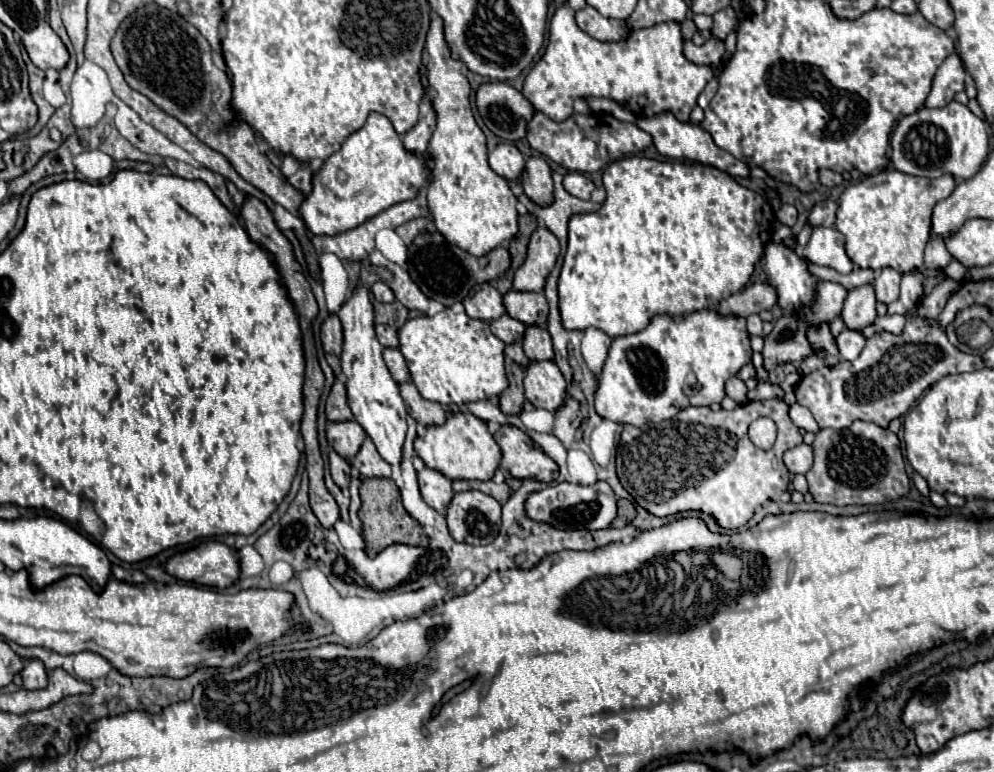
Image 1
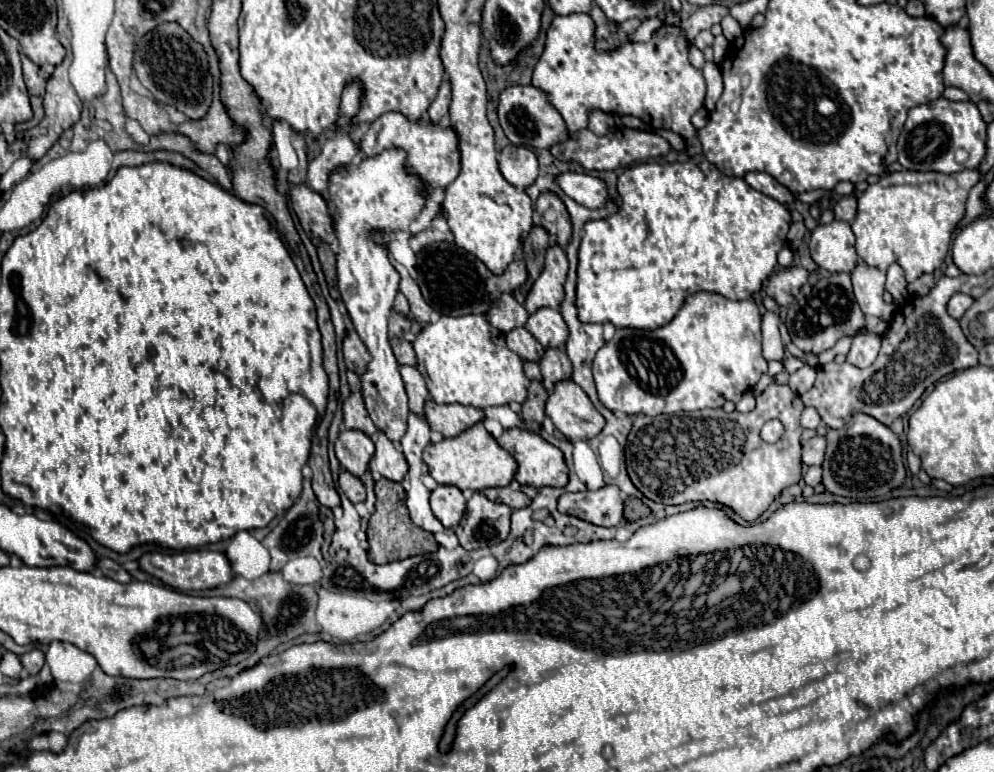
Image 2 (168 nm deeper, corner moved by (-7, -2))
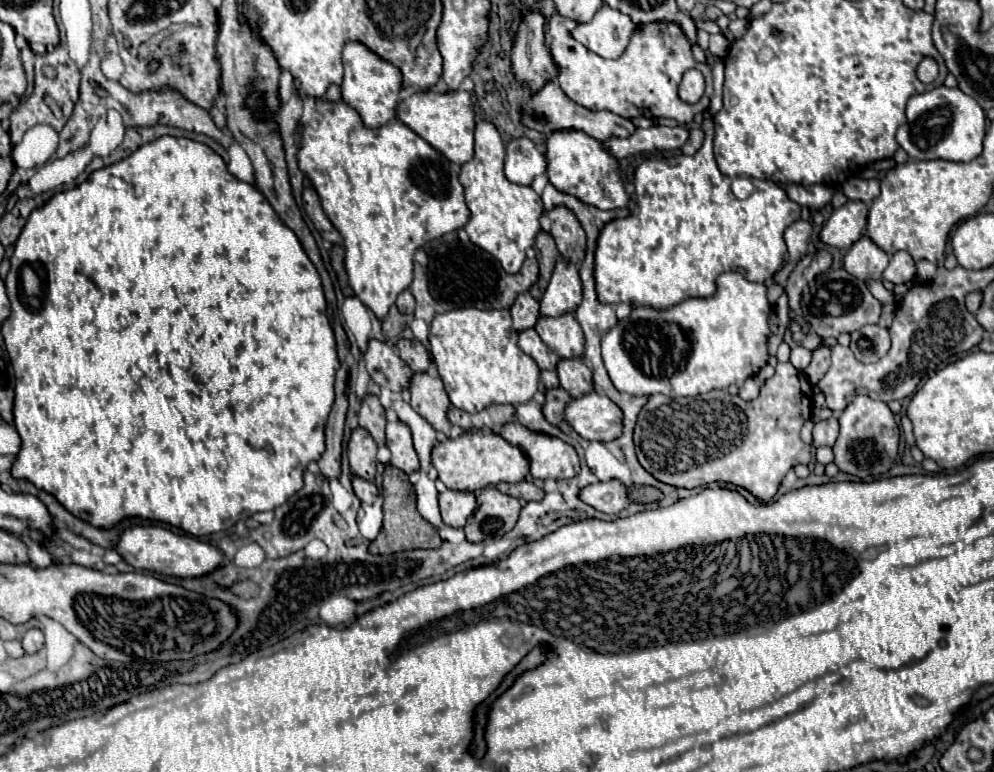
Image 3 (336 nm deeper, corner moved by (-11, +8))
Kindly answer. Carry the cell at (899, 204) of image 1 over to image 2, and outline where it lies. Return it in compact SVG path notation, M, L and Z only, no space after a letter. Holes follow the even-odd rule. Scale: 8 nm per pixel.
M904 169L900 173L890 173L890 179L870 185L858 197L858 213L852 221L856 253L870 267L880 271L898 263L904 269L908 283L918 279L922 273L932 273L948 253L952 231L964 217L968 191L978 183L978 179L978 171L970 169L952 175Z

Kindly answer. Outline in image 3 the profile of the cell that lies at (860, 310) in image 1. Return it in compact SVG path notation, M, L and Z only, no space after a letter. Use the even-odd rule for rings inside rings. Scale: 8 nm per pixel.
M862 235L844 255L844 269L858 279L880 279L890 257L866 235Z

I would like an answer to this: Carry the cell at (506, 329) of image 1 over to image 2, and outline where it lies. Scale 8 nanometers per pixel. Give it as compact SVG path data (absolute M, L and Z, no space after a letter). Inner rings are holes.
M516 327L516 329L508 331L506 333L506 343L522 359L526 359L526 361L540 361L542 347L524 327Z

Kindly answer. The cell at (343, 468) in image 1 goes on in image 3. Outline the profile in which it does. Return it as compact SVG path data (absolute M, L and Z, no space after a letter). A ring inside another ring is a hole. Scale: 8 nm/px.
M354 477L352 479L352 487L354 487L354 493L356 497L366 503L366 505L372 505L378 497L378 489L372 481L366 481L366 479L360 479L360 477Z

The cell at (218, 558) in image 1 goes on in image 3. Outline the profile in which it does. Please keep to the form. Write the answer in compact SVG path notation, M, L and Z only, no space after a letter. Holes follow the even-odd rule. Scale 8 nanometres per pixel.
M134 525L124 529L118 543L114 543L114 551L134 569L154 571L170 577L200 577L214 571L224 559L224 553L216 547L156 525Z

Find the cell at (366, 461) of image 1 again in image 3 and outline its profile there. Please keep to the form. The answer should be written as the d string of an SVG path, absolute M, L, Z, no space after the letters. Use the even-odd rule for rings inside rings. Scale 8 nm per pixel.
M402 421L388 423L386 425L386 445L392 451L390 463L394 467L402 469L408 475L420 469L420 461L414 451L414 445L412 445L412 435L410 435L408 425L404 425Z

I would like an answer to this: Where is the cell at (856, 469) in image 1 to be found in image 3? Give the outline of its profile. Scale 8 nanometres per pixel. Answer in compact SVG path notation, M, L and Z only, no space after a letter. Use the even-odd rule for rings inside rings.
M858 395L840 415L840 435L834 443L834 463L840 471L854 475L860 481L876 481L884 477L896 461L900 431L886 403Z

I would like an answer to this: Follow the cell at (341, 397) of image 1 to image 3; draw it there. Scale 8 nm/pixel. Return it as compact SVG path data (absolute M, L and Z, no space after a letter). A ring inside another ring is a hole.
M368 395L362 401L360 413L358 413L358 421L360 421L360 427L370 431L370 435L374 437L378 447L382 447L386 443L386 437L384 437L386 411L384 411L384 407L382 407L382 403L380 403L380 399L376 395Z

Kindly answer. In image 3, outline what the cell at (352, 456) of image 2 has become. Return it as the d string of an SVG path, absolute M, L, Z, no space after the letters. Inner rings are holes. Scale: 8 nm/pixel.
M362 427L352 431L350 443L348 443L348 459L350 459L350 469L356 477L374 481L376 473L376 443L370 437L370 433Z

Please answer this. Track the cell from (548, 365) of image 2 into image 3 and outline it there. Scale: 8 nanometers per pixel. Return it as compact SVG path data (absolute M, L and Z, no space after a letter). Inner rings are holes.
M560 359L556 371L560 377L560 387L564 387L574 399L594 391L592 371L582 359Z

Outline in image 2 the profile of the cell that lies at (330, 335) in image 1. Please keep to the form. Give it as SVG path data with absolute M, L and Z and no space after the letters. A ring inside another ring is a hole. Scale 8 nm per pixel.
M354 331L346 333L346 337L342 341L342 353L344 353L344 363L348 369L352 369L358 375L362 375L366 371L366 363L370 361L370 355Z

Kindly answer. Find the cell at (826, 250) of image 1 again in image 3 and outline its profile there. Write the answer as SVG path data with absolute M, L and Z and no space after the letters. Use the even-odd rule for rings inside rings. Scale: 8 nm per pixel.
M848 201L846 205L834 209L832 217L820 231L820 239L828 245L848 249L866 231L868 207L862 201Z

